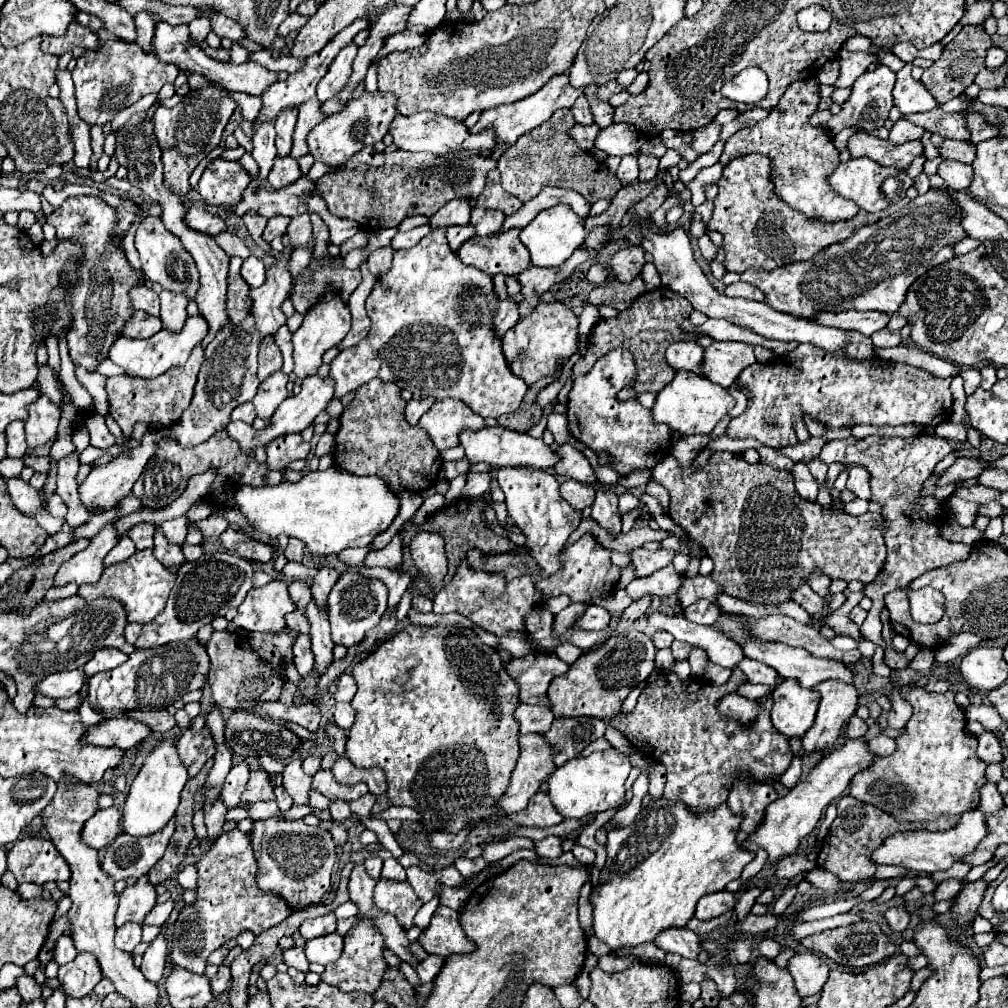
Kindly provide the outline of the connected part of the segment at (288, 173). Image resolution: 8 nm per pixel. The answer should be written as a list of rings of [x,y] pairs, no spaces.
[[[276,157],[276,163],[268,175],[268,183],[274,187],[274,189],[284,189],[288,185],[292,185],[292,181],[298,181],[304,173],[300,171],[300,167],[296,165],[294,159],[290,157]]]

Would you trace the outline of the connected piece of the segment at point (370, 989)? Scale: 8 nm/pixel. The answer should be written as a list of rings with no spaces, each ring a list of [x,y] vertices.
[[[362,917],[362,923],[352,927],[346,935],[344,935],[344,951],[340,955],[340,959],[332,965],[326,965],[326,971],[322,973],[322,981],[328,985],[334,985],[342,991],[364,991],[364,993],[374,993],[374,989],[380,985],[382,975],[386,971],[386,961],[382,957],[384,951],[384,941],[382,935],[378,933],[378,929],[370,923],[368,917]]]

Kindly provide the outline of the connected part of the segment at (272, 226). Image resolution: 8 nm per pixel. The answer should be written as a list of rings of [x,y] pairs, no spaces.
[[[280,215],[270,217],[270,219],[268,219],[268,225],[266,225],[264,233],[262,233],[262,239],[264,239],[266,243],[272,243],[276,237],[284,237],[288,223],[290,223],[290,217],[280,217]]]

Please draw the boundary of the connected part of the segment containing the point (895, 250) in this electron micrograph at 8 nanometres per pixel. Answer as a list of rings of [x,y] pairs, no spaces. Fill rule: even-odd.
[[[930,189],[926,195],[918,195],[912,199],[904,209],[896,211],[894,215],[880,219],[874,225],[862,227],[858,233],[850,235],[848,239],[840,243],[832,243],[820,253],[814,255],[812,261],[800,261],[792,265],[784,265],[774,271],[760,271],[760,269],[748,269],[742,279],[746,283],[756,285],[764,295],[766,303],[776,309],[784,311],[796,317],[812,317],[816,311],[882,311],[882,313],[896,313],[896,309],[902,305],[908,287],[924,275],[930,267],[940,265],[948,259],[952,259],[952,245],[966,237],[966,231],[960,227],[960,213],[958,205],[952,203],[952,199],[940,189]]]

